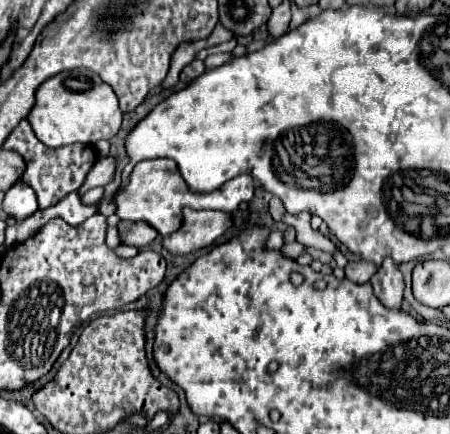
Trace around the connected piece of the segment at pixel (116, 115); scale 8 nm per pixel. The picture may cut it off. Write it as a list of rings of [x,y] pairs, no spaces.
[[[89,69],[63,71],[47,79],[37,89],[37,101],[29,113],[29,123],[41,143],[47,147],[63,147],[71,143],[97,143],[99,139],[111,139],[121,127],[121,109],[115,91],[101,81]]]

